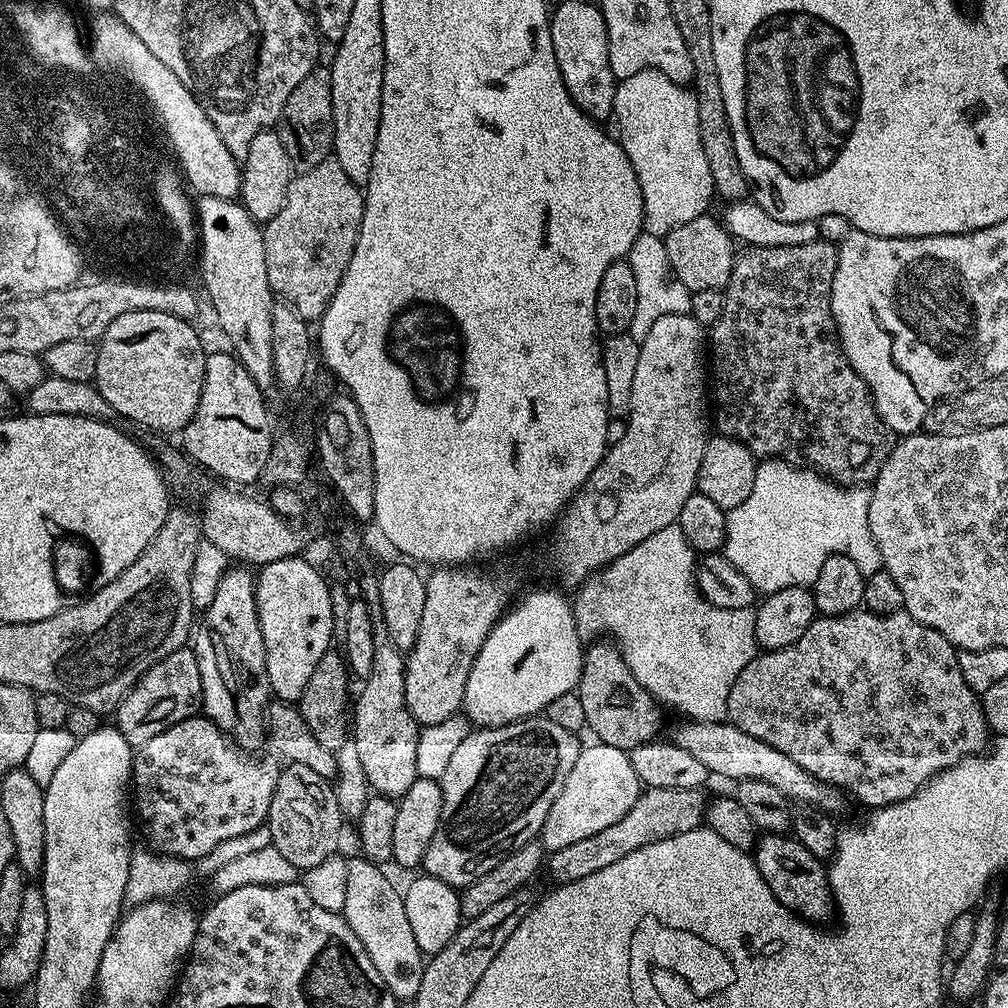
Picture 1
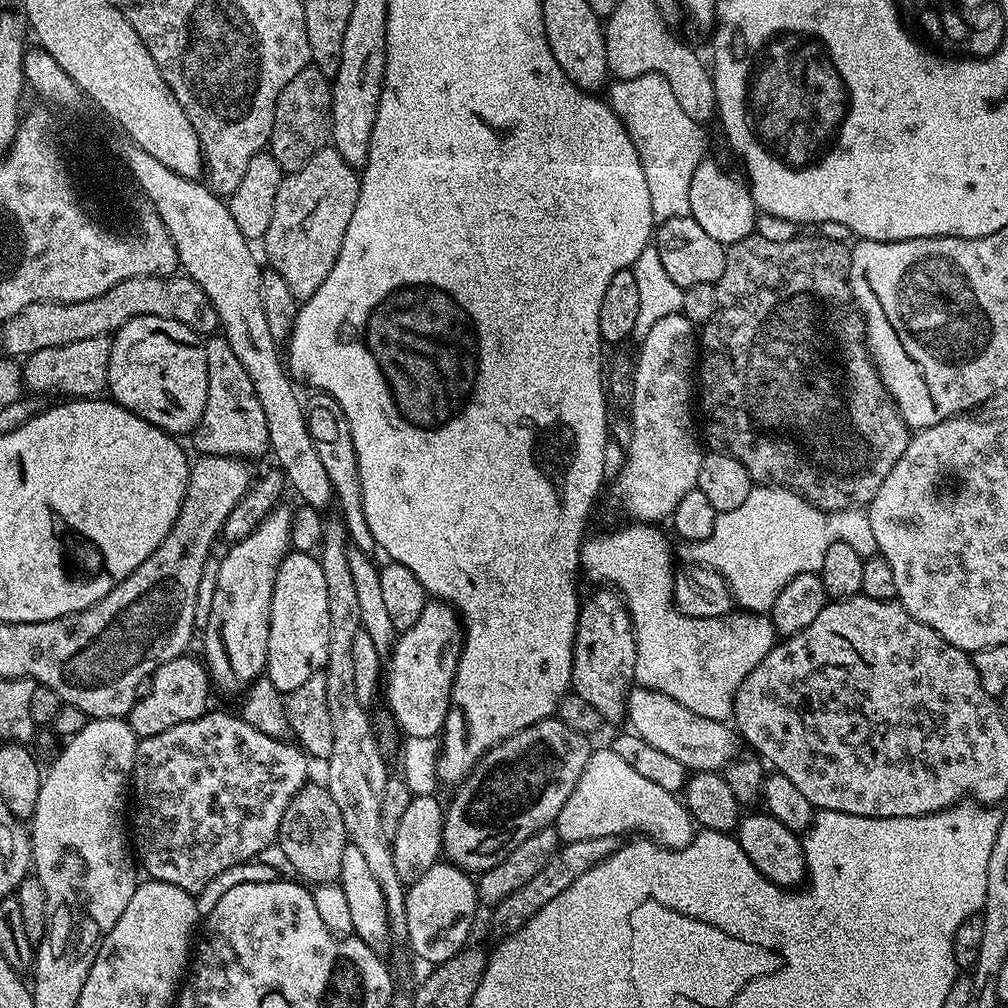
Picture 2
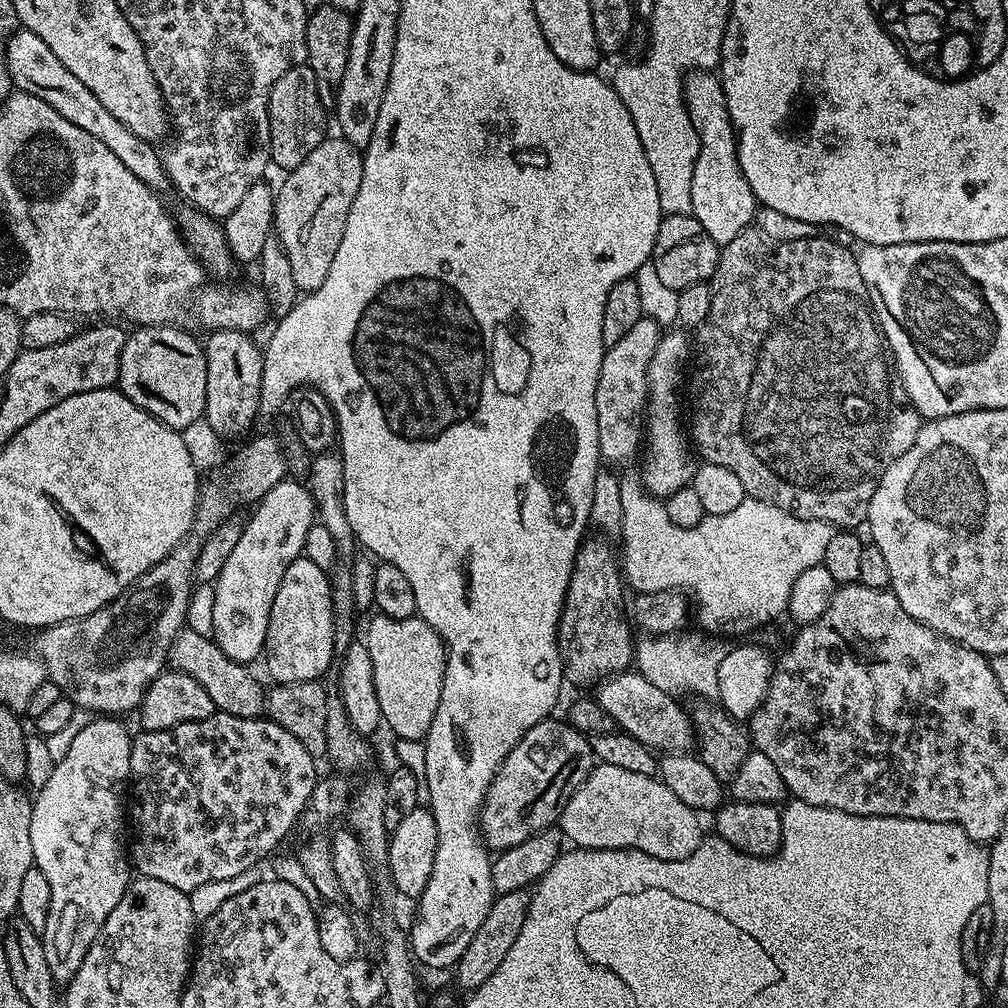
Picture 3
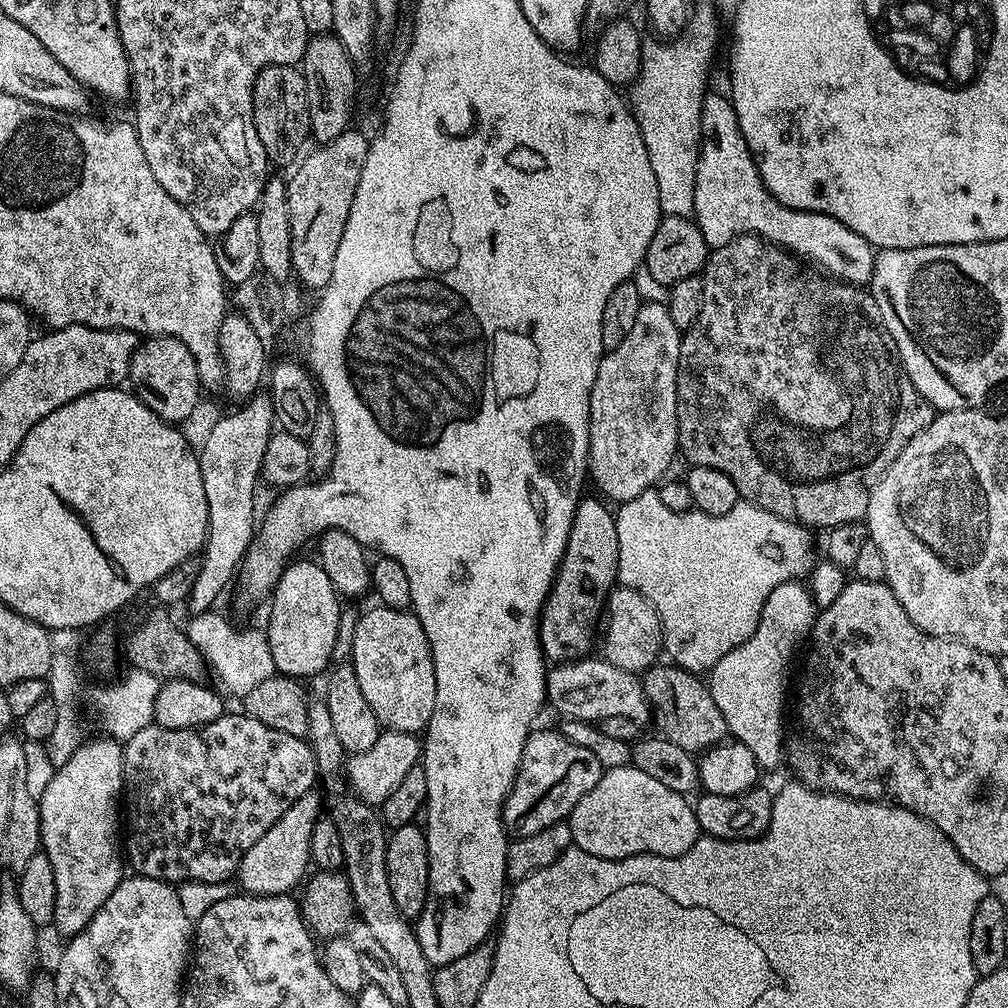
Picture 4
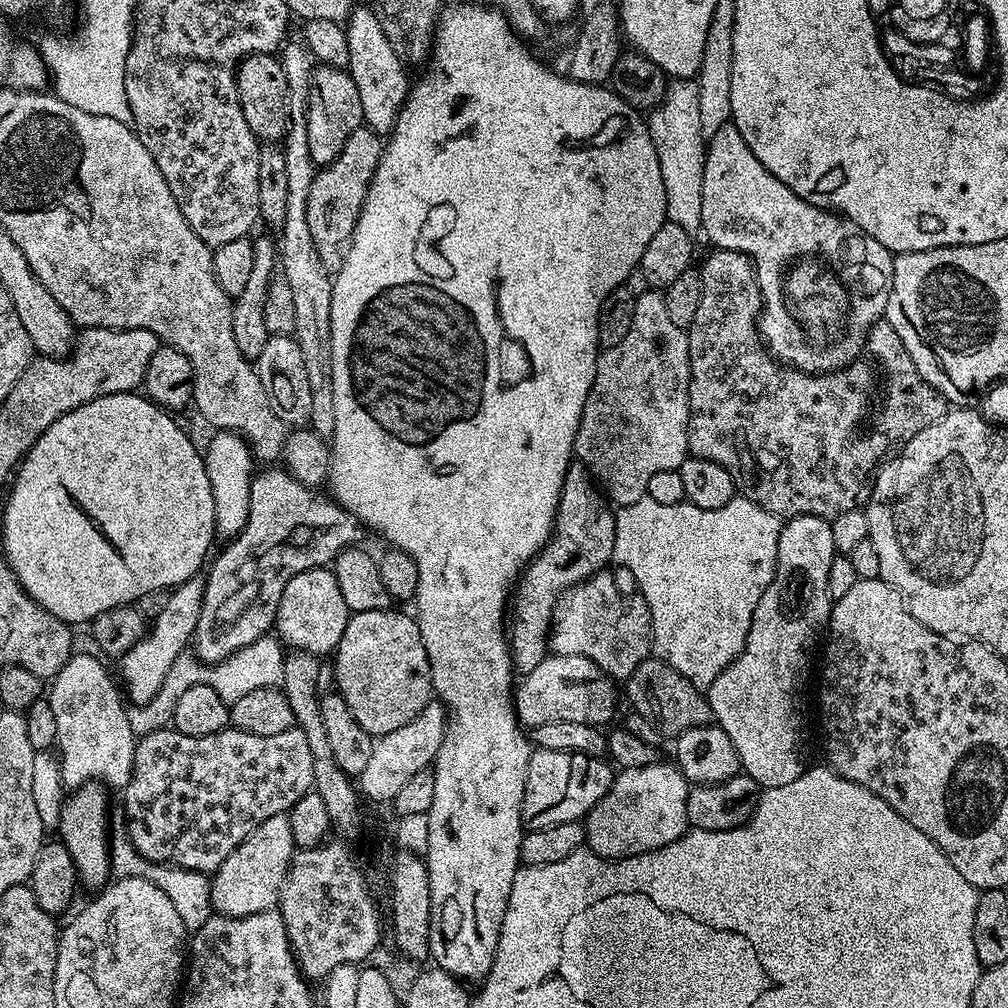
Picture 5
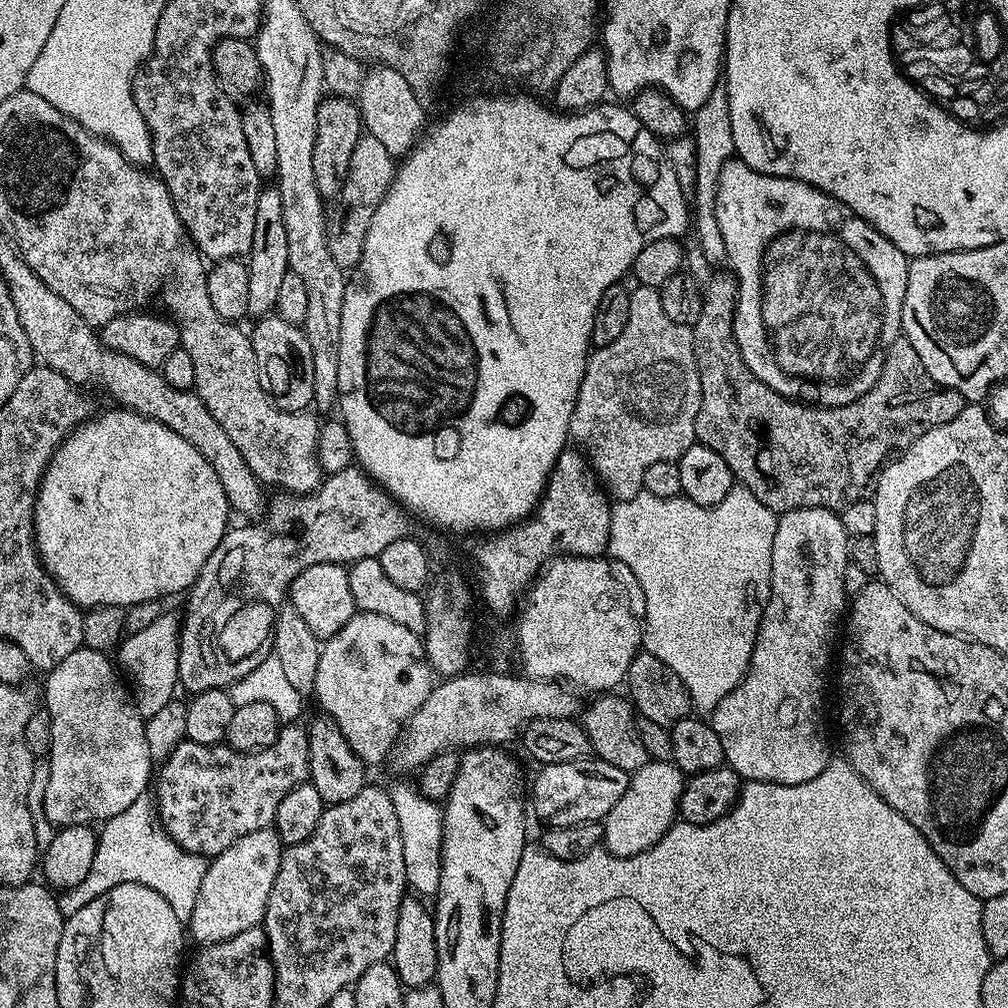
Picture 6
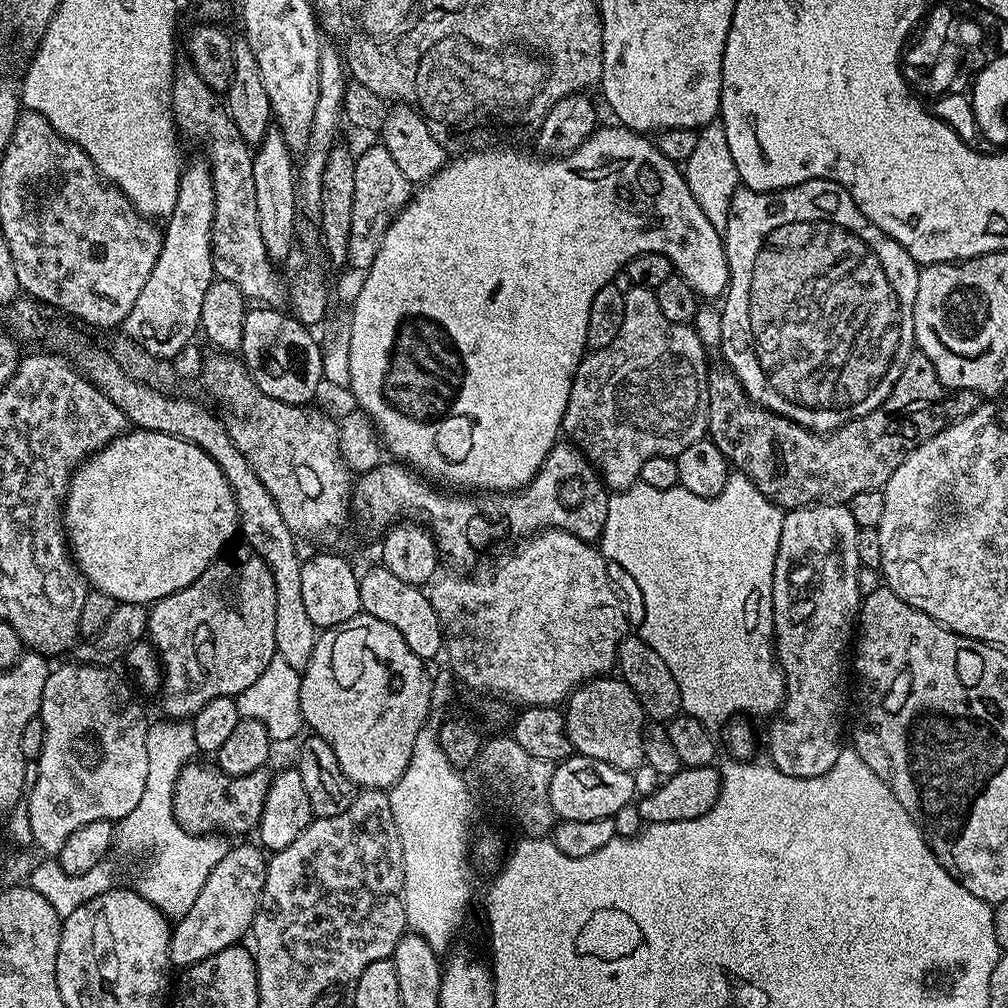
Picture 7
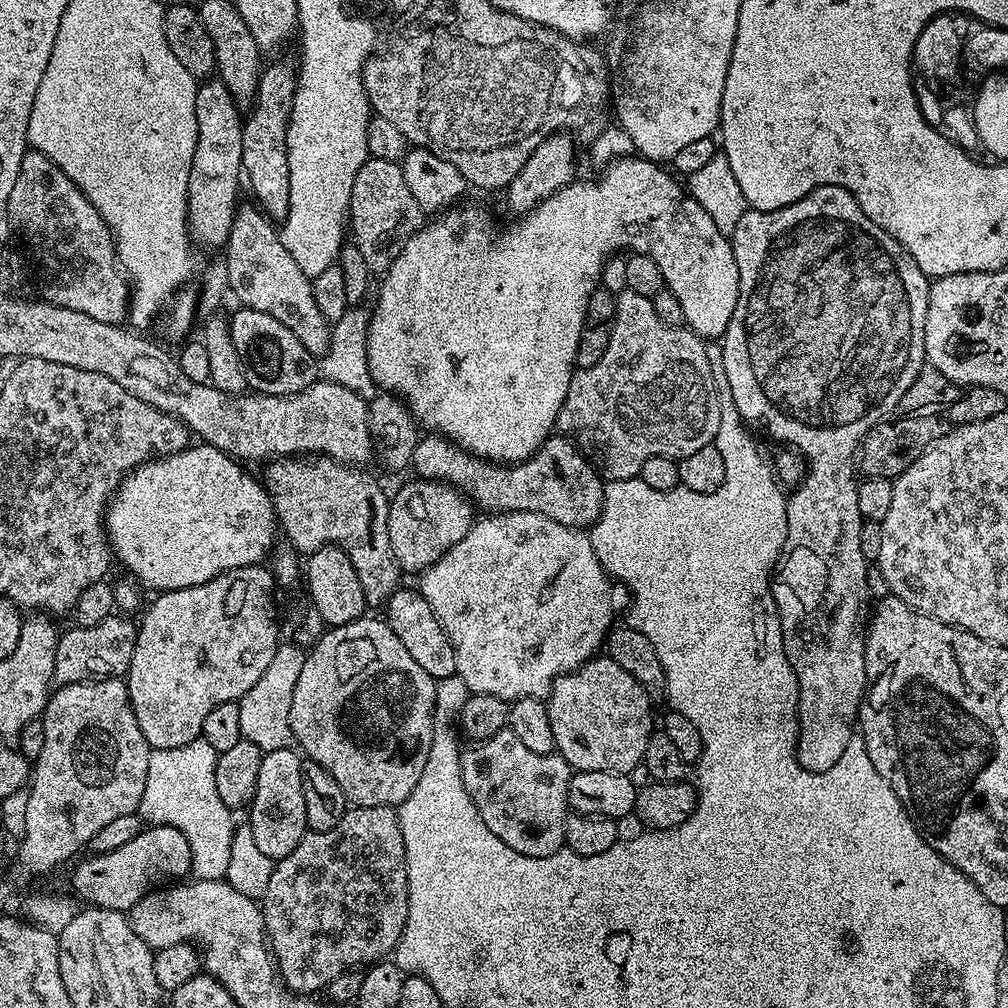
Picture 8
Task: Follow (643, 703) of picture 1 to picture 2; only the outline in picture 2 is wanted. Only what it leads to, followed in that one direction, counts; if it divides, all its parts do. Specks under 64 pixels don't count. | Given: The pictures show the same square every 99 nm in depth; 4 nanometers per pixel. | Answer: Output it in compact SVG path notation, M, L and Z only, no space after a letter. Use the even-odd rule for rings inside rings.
M596 590L596 593L580 605L580 613L576 619L576 633L572 643L572 682L571 691L576 692L594 710L598 710L601 721L608 720L623 721L626 716L626 701L628 693L634 684L634 673L632 662L634 649L636 647L636 635L632 629L632 619L628 608L624 604L624 597L615 590Z

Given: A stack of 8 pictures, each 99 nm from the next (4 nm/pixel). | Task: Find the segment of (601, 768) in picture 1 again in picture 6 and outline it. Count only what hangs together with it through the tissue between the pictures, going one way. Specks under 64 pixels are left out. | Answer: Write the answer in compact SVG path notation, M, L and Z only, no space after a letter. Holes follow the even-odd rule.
M649 759L642 770L631 773L626 792L602 821L602 844L611 856L633 856L650 850L677 823L685 773L666 760Z

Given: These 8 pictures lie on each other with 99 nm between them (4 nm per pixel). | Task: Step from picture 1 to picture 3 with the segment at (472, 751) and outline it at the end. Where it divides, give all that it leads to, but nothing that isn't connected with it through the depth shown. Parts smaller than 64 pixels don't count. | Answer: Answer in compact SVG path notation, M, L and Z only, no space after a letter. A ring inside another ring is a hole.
M556 719L535 724L494 774L478 817L480 835L489 849L518 846L518 842L526 842L526 838L553 827L577 786L592 773L594 757L589 737L563 719Z

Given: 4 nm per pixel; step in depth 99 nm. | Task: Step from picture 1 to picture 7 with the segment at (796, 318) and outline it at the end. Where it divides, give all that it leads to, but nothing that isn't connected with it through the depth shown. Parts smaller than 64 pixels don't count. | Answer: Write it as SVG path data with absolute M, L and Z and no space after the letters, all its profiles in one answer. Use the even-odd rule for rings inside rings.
M918 350L906 362L894 390L886 398L886 402L875 405L865 416L848 418L834 432L821 434L811 432L809 428L798 426L791 415L772 412L768 408L756 404L744 393L742 382L727 367L713 367L708 374L710 390L710 406L708 407L707 439L722 450L729 465L737 473L751 478L754 486L766 494L782 510L804 508L808 504L844 504L854 494L862 494L862 490L883 489L884 483L902 466L902 462L922 442L936 436L955 420L966 418L974 410L982 407L979 392L971 392L965 388L947 388L938 378L930 358Z

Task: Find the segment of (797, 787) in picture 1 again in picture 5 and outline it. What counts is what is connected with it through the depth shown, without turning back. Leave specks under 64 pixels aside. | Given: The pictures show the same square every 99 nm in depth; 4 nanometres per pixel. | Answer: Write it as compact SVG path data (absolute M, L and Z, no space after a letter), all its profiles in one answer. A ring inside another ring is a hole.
M549 654L521 680L524 681L521 684L519 681L514 688L514 707L516 718L525 729L559 720L604 726L616 712L617 681L606 675L590 658Z

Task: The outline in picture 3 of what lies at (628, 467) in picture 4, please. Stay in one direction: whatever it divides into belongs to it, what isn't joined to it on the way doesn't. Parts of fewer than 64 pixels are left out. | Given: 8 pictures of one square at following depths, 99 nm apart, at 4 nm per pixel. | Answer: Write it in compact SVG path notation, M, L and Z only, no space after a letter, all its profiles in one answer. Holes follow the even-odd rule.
M642 318L604 353L594 406L598 406L598 446L600 459L605 465L624 464L635 456L637 459L641 451L646 435L650 358L654 358L654 350L661 335L662 328L659 324L652 319Z

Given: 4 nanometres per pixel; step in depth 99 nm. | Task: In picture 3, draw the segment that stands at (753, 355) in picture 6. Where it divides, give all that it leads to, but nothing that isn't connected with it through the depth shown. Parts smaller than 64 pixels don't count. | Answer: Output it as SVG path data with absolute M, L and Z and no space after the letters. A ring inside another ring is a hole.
M708 70L689 71L684 78L684 105L690 114L690 122L694 122L694 134L698 134L700 143L698 162L694 162L694 179L690 182L692 215L702 230L706 230L716 244L723 246L755 221L752 219L758 205L738 162L736 131L719 75Z

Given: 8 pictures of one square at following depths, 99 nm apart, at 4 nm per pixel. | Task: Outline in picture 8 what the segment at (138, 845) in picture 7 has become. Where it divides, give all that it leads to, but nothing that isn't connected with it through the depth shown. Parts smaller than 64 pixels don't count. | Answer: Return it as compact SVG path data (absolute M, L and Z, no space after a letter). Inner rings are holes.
M202 738L184 746L151 749L146 786L138 809L141 821L152 826L170 826L186 834L192 851L191 875L198 880L227 877L230 842L234 842L238 827L237 821L232 821L233 809L218 798L218 786L214 786L217 755L214 746Z

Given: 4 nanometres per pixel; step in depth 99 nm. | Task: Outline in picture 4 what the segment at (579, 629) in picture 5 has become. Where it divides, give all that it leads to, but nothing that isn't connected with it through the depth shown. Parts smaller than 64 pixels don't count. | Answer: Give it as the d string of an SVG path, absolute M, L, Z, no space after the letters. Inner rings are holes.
M616 586L609 592L602 613L602 636L603 632L603 659L627 672L643 674L657 663L659 656L656 655L661 655L664 635L660 616L653 604L633 588Z

